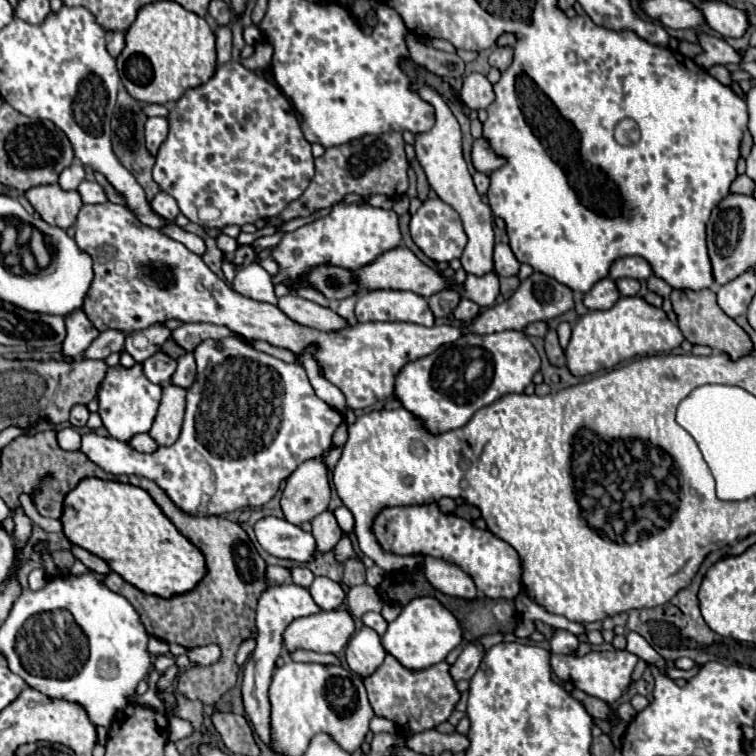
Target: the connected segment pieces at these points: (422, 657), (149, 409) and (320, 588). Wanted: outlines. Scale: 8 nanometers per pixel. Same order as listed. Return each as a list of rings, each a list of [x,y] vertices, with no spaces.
[[[419,597],[405,605],[399,617],[389,623],[381,643],[383,649],[401,665],[407,665],[407,669],[427,669],[445,661],[449,651],[461,643],[461,627],[451,611],[447,611],[439,601],[431,597]]]
[[[135,363],[135,367],[131,369],[109,367],[105,381],[99,387],[99,415],[113,439],[131,441],[131,437],[147,433],[151,429],[153,417],[159,407],[159,399],[161,399],[161,387],[145,379],[141,363]]]
[[[315,577],[315,581],[309,587],[309,593],[313,601],[325,611],[337,609],[345,599],[345,591],[341,589],[341,585],[327,577]]]

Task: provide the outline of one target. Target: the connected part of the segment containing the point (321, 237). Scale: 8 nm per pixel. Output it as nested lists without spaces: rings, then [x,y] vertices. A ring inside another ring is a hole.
[[[337,203],[329,215],[315,219],[293,233],[285,233],[281,243],[271,249],[271,259],[279,265],[277,275],[273,275],[273,285],[283,283],[297,291],[311,285],[305,277],[315,267],[333,265],[347,271],[359,271],[361,267],[373,263],[379,255],[397,247],[401,247],[401,233],[395,211],[375,209],[369,203]]]

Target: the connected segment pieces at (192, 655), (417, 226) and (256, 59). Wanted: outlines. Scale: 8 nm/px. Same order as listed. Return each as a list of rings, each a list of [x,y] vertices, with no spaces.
[[[205,645],[205,647],[195,647],[195,649],[189,649],[187,651],[189,659],[197,665],[211,665],[215,663],[219,657],[221,657],[221,649],[219,645]]]
[[[439,197],[423,201],[423,205],[411,217],[409,228],[415,245],[429,259],[433,259],[437,263],[449,263],[451,259],[459,259],[463,253],[463,247],[467,243],[467,235],[463,231],[463,223],[461,223],[459,213],[455,213],[455,209],[451,209],[451,205],[443,203]]]
[[[261,42],[255,45],[254,54],[251,57],[242,60],[242,64],[252,71],[264,70],[270,66],[272,56],[273,47],[266,42]]]

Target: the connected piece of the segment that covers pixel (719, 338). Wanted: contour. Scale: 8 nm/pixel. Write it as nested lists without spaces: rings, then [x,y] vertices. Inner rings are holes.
[[[711,289],[673,291],[671,301],[673,301],[673,311],[677,313],[677,319],[679,319],[679,327],[685,335],[685,339],[691,341],[693,345],[707,345],[713,351],[725,353],[731,361],[737,361],[753,351],[753,343],[751,343],[749,335],[731,317],[727,317],[727,313],[723,313],[723,309],[717,305],[715,293]]]

